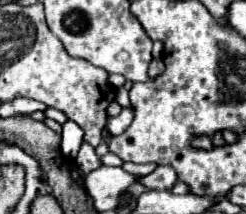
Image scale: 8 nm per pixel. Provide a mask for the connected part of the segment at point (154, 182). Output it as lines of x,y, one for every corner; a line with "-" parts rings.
160,165
152,173
138,177
138,183
146,189
170,189
176,183
176,171
168,165

